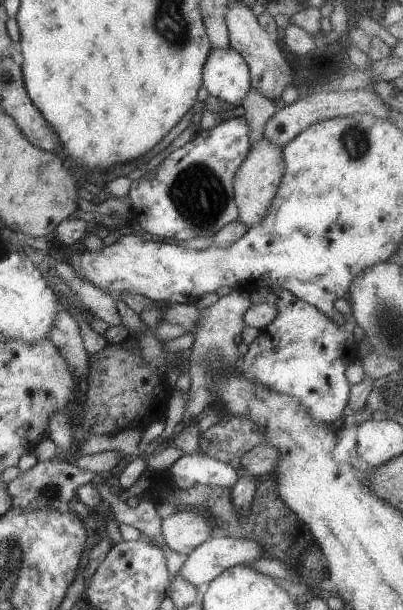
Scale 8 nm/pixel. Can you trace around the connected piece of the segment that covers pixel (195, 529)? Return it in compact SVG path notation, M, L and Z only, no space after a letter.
M190 508L188 511L178 510L176 513L164 517L162 520L162 542L176 551L176 553L184 553L188 555L193 549L196 549L201 543L211 538L212 529L214 529L215 523L210 517L202 511Z

